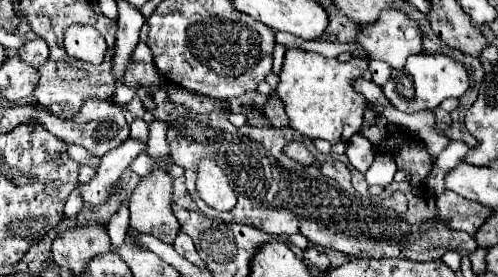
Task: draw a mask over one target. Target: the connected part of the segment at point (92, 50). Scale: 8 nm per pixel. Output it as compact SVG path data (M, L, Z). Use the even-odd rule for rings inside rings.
M76 24L66 30L64 48L72 58L99 65L102 63L102 40L104 38L94 27Z

